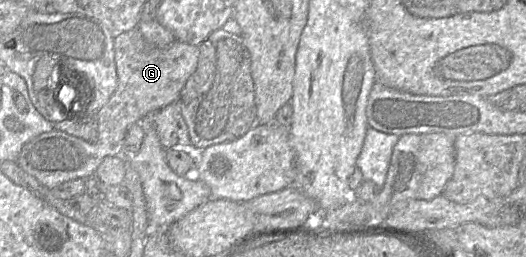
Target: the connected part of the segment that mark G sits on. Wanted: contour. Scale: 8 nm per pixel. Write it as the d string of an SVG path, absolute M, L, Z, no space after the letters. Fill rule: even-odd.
M137 28L115 34L114 52L118 82L109 100L97 112L97 140L90 142L53 129L22 147L16 164L43 186L52 189L69 180L86 178L95 173L106 157L123 155L128 128L149 112L175 104L188 78L196 70L199 58L196 45L174 41L160 48L146 41Z

